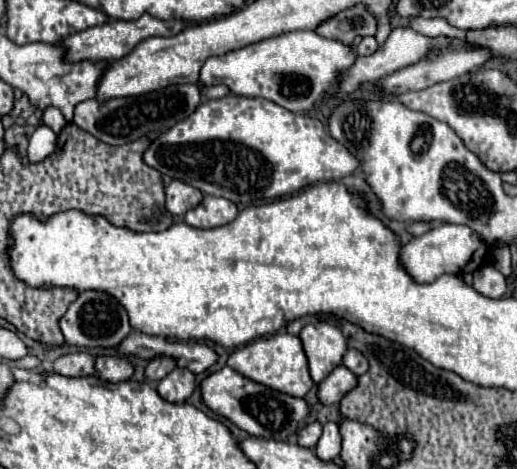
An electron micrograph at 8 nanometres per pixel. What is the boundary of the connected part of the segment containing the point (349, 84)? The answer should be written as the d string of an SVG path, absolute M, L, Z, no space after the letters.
M396 26L396 28L390 32L388 40L386 40L372 56L366 56L366 58L358 58L358 60L356 60L356 64L346 72L344 80L340 82L340 92L338 92L336 96L350 94L350 92L354 92L354 90L356 90L360 84L364 84L364 82L374 82L374 80L386 78L386 76L394 74L396 70L402 70L402 68L406 68L406 66L410 66L410 64L416 64L416 62L428 58L430 54L434 54L434 52L438 52L438 50L448 48L452 42L454 42L454 38L448 38L448 36L430 38L430 36L424 36L424 34L416 32L416 30L412 30L410 26Z

